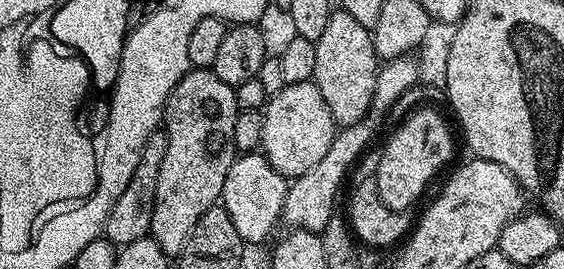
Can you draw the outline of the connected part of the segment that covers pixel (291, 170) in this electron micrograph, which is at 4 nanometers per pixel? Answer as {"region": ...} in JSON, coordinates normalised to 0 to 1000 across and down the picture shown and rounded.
{"region":[[[559,305],[511,312],[500,342],[480,353],[465,409],[465,520],[461,558],[495,647],[516,669],[550,639],[578,565],[599,480],[592,431],[571,372]]]}

